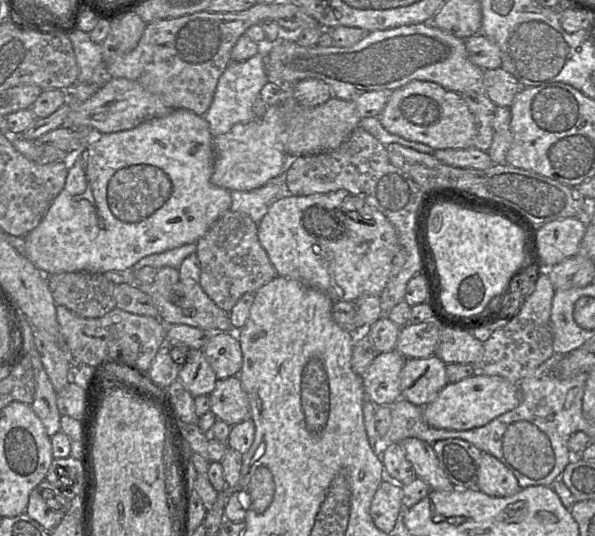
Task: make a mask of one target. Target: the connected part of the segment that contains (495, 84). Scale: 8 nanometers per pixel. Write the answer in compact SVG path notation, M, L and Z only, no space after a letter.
M486 69L483 74L485 94L497 106L510 107L524 87L512 74L503 70Z

